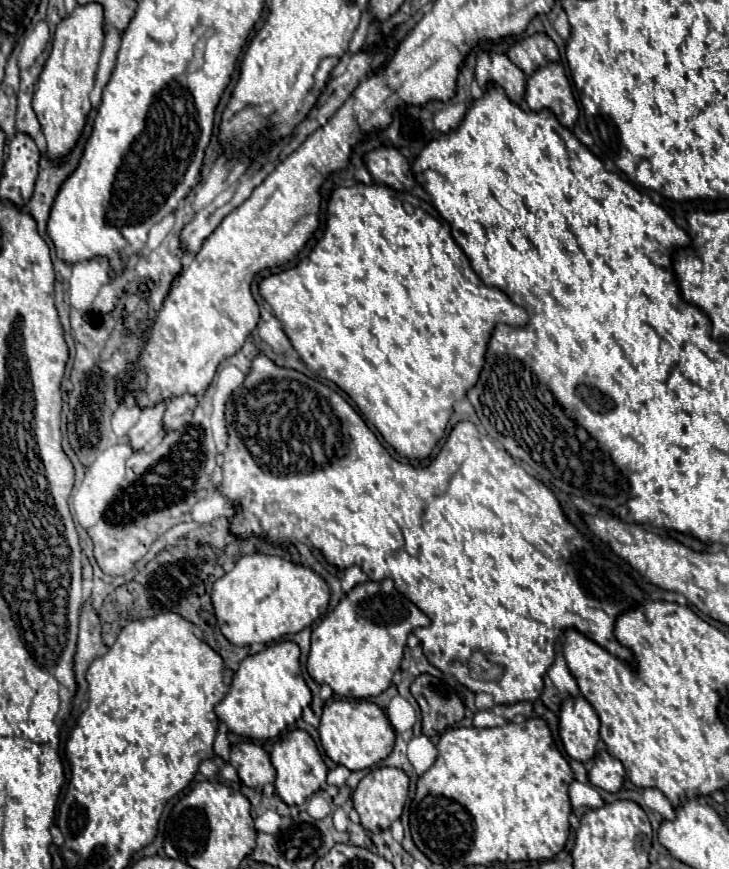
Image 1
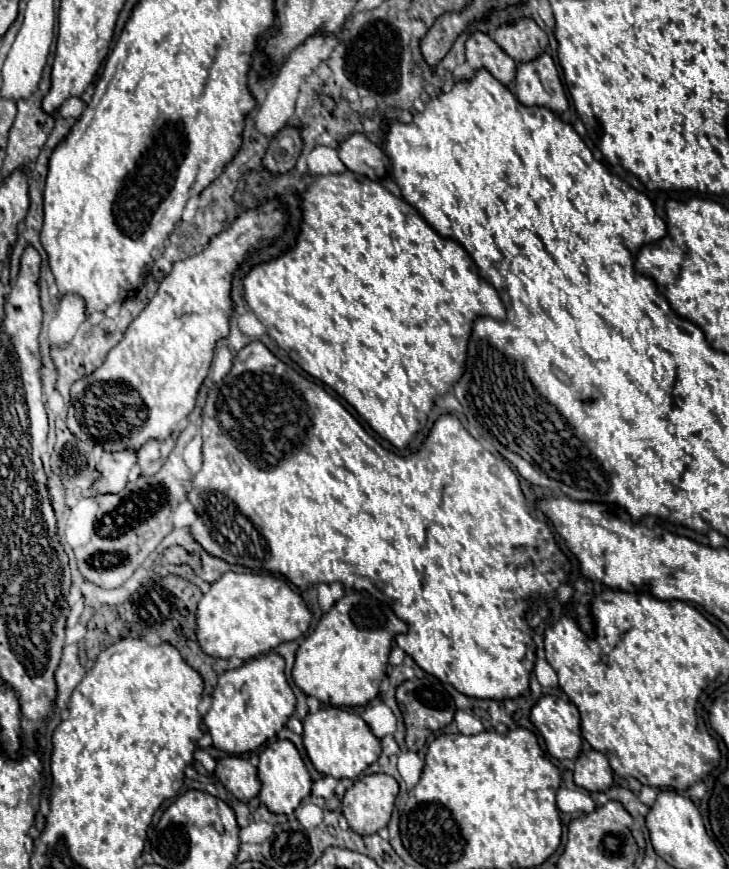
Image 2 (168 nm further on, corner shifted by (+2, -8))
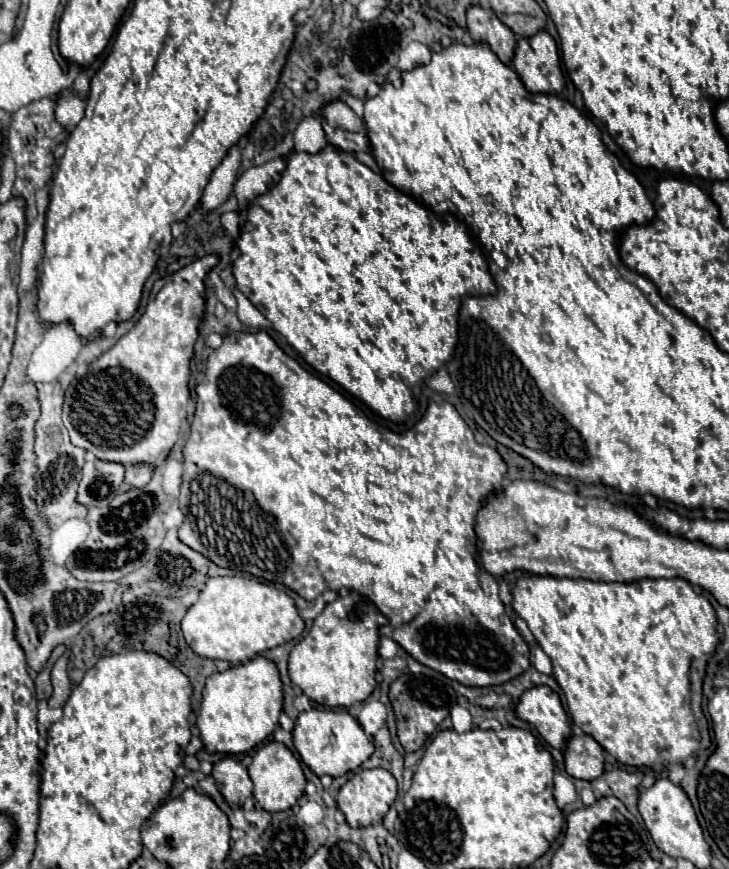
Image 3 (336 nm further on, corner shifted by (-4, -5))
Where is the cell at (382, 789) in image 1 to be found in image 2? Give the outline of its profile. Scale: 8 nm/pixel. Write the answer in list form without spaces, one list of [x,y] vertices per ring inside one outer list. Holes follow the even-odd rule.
[[[385,773],[363,775],[345,791],[341,799],[341,813],[357,835],[371,835],[389,823],[397,793],[399,793],[399,785],[391,775],[385,775]]]

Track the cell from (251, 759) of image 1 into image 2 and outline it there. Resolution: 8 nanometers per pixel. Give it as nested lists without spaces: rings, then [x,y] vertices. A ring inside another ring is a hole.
[[[229,755],[219,759],[215,775],[223,783],[223,787],[239,801],[249,801],[259,793],[261,781],[257,779],[257,769],[243,757]]]

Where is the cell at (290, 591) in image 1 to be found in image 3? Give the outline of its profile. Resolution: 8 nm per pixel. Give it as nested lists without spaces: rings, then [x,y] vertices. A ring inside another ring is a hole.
[[[219,576],[207,580],[199,600],[187,610],[181,630],[195,654],[241,664],[265,650],[301,636],[305,620],[299,616],[295,600],[275,584],[267,584],[257,578]]]

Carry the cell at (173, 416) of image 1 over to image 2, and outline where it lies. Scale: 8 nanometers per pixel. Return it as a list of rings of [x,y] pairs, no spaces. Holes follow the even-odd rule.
[[[155,439],[147,441],[137,451],[137,465],[141,469],[141,475],[153,475],[153,473],[157,473],[161,469],[161,465],[165,463],[167,455],[171,453],[171,449],[173,449],[171,441],[165,441],[165,443],[155,441]]]

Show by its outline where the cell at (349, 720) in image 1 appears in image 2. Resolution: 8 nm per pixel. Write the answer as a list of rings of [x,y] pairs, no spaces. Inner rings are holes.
[[[321,707],[315,713],[307,713],[303,719],[303,747],[315,769],[335,779],[355,779],[381,755],[381,743],[371,733],[367,723],[359,715],[339,707]]]

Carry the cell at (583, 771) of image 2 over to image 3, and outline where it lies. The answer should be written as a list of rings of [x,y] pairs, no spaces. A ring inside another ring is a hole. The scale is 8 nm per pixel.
[[[587,734],[571,736],[565,746],[565,764],[569,776],[591,782],[605,770],[603,748]]]

